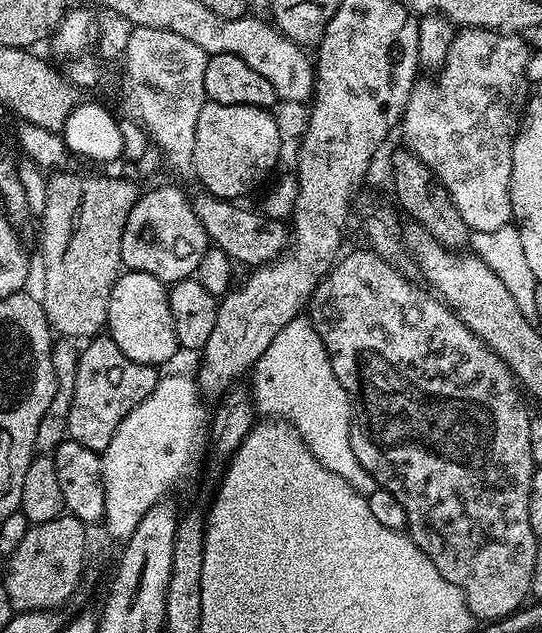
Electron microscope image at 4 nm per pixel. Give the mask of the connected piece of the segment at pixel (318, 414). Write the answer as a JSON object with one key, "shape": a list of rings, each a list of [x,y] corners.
{"shape":[[[300,317],[289,321],[289,325],[285,325],[285,329],[277,333],[277,337],[273,337],[269,349],[265,349],[265,353],[255,362],[249,375],[250,379],[249,394],[260,416],[274,417],[276,420],[290,423],[297,429],[297,433],[303,438],[313,457],[317,457],[317,461],[321,461],[325,469],[337,473],[341,481],[345,481],[360,495],[366,497],[375,491],[377,488],[375,478],[365,469],[365,465],[361,465],[361,461],[357,461],[353,453],[351,440],[353,400],[335,376],[329,353],[310,318]]]}

